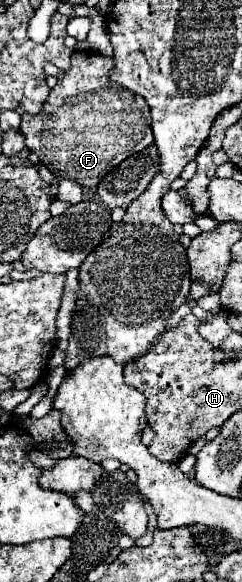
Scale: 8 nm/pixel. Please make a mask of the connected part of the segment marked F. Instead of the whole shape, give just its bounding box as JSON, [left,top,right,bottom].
[20,51,152,187]

